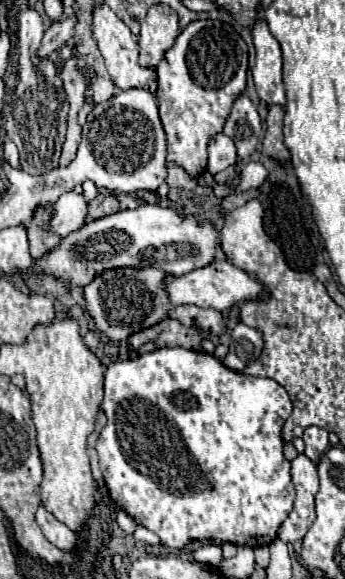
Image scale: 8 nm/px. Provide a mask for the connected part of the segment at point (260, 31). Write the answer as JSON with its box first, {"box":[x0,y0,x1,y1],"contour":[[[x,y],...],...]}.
{"box":[253,20,285,106],"contour":[[[255,20],[253,28],[253,44],[257,50],[253,80],[263,102],[285,106],[285,88],[281,78],[281,48],[275,36],[269,32],[265,20]]]}

